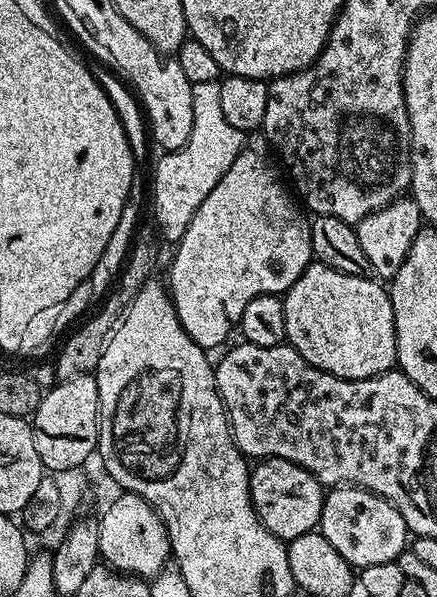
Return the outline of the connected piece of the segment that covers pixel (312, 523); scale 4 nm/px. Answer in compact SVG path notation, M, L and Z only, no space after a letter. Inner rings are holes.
M266 457L251 466L248 478L252 506L266 531L289 543L319 526L326 489L309 469L290 463L290 459Z

